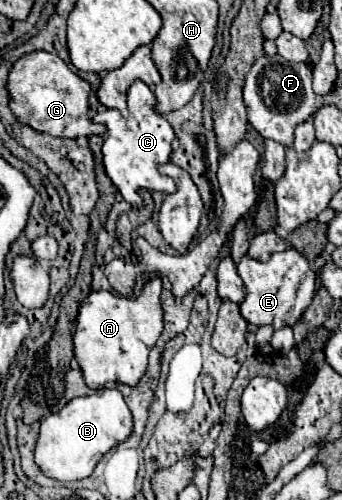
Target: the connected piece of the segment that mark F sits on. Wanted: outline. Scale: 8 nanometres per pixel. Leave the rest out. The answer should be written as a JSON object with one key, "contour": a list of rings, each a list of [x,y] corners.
{"contour":[[[263,55],[253,63],[243,85],[243,99],[249,123],[261,133],[261,137],[273,139],[285,147],[293,141],[293,127],[309,119],[321,105],[321,99],[311,89],[311,67],[305,63],[291,63],[281,59],[281,55]]]}

